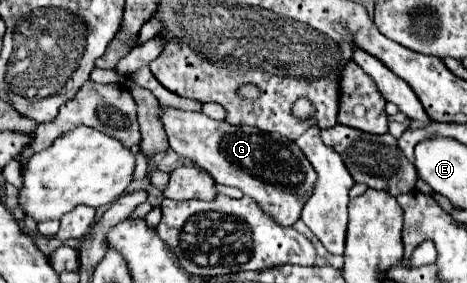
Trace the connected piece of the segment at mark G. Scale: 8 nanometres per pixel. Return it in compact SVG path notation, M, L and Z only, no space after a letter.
M160 107L158 117L170 147L196 167L208 171L216 183L240 189L282 227L290 227L300 219L300 211L312 193L316 171L294 141L254 127L228 125L226 121L210 119L198 111Z

